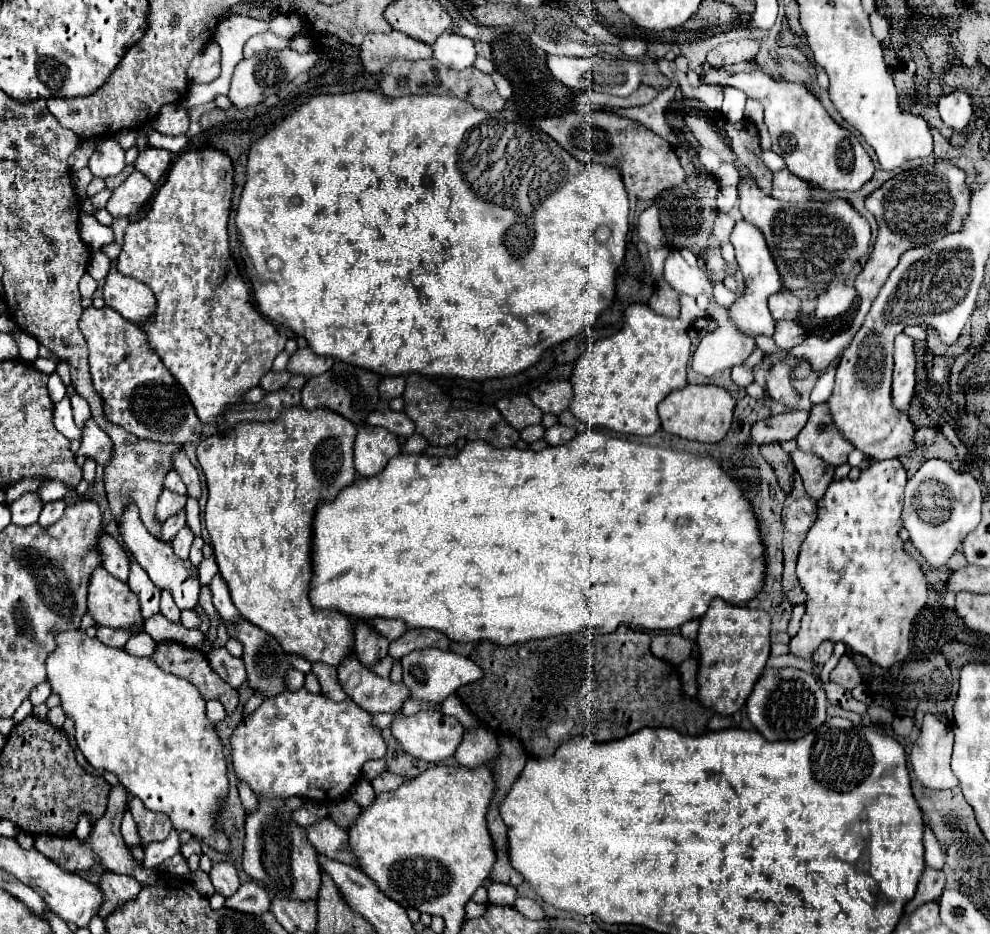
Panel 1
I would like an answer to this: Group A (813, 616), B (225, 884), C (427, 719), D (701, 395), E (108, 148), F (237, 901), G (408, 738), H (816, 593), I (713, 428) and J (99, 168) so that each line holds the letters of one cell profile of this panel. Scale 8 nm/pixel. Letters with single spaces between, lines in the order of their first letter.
A H
B
C G
D I
E J
F

